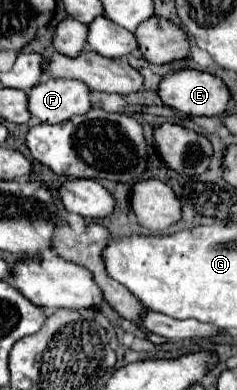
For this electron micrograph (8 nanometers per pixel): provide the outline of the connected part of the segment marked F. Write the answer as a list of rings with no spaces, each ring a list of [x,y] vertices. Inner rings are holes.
[[[47,78],[29,90],[29,112],[43,124],[59,124],[91,108],[89,88],[79,80]]]

